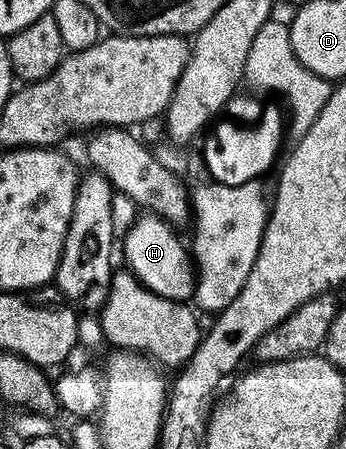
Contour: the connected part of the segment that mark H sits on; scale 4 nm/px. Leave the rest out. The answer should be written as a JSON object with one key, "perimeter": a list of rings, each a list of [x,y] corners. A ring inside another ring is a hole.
{"perimeter":[[[140,214],[128,233],[123,233],[124,260],[127,271],[135,274],[147,288],[162,298],[188,302],[196,291],[194,261],[189,249],[176,237],[177,229],[161,216]]]}

